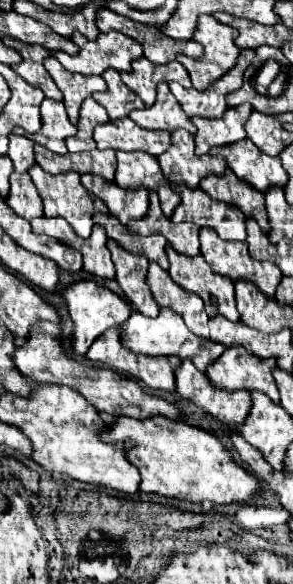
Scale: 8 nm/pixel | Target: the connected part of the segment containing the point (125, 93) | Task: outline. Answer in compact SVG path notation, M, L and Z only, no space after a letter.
M107 69L103 73L103 79L107 81L107 91L93 93L93 99L107 109L107 115L111 121L127 117L133 109L145 107L141 99L137 99L137 95L133 95L133 91L129 91L129 87L121 81L119 71Z

